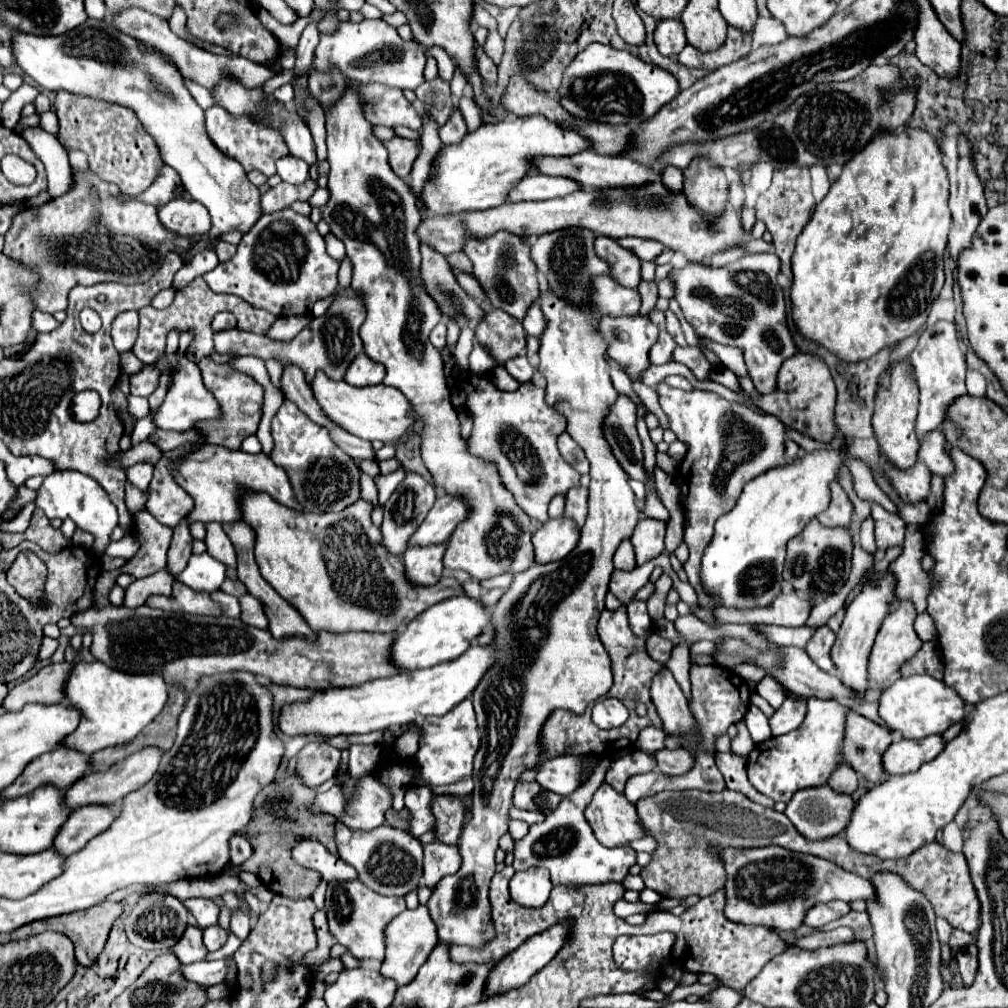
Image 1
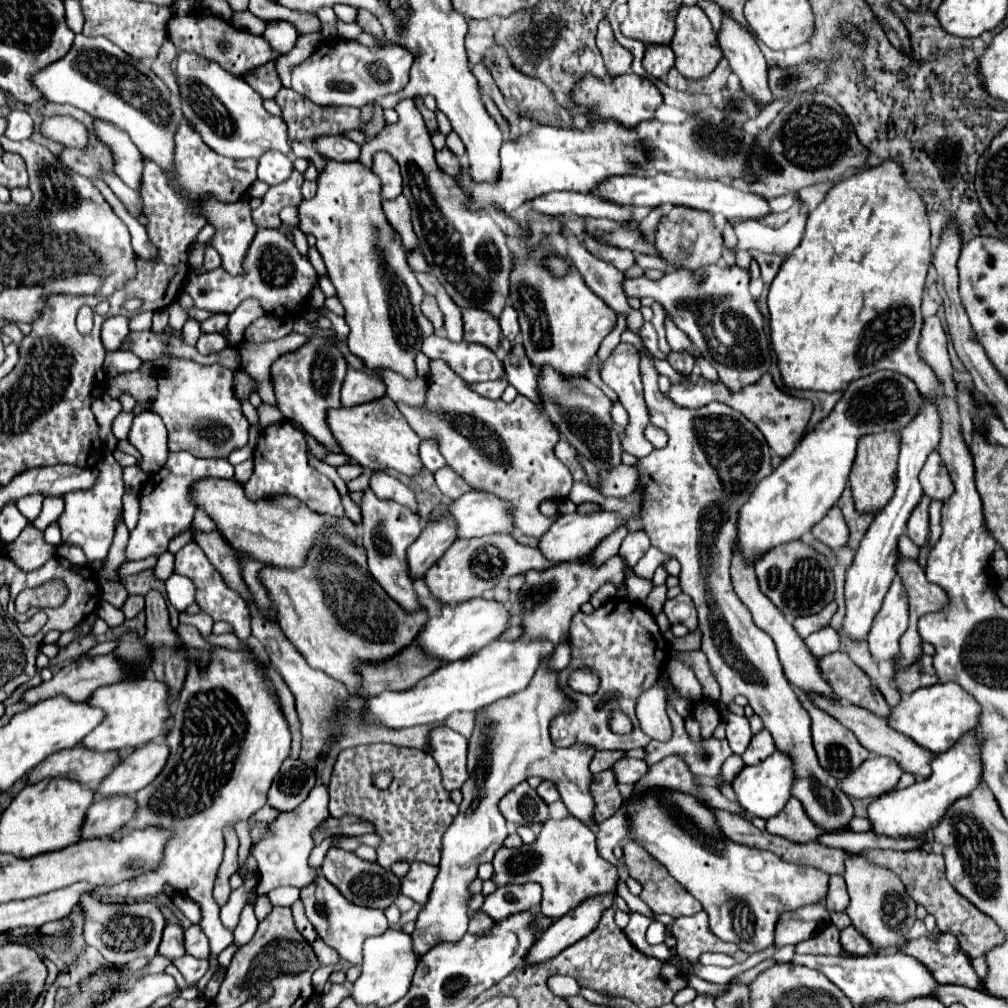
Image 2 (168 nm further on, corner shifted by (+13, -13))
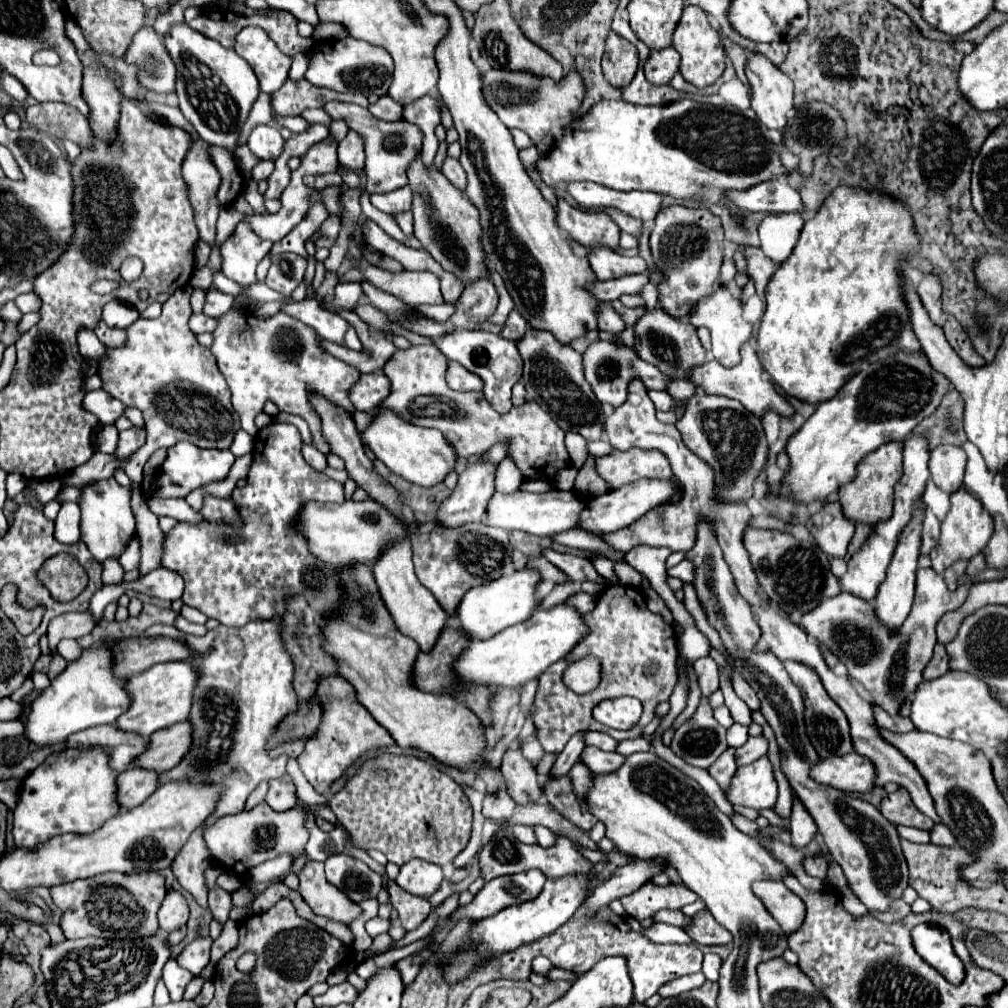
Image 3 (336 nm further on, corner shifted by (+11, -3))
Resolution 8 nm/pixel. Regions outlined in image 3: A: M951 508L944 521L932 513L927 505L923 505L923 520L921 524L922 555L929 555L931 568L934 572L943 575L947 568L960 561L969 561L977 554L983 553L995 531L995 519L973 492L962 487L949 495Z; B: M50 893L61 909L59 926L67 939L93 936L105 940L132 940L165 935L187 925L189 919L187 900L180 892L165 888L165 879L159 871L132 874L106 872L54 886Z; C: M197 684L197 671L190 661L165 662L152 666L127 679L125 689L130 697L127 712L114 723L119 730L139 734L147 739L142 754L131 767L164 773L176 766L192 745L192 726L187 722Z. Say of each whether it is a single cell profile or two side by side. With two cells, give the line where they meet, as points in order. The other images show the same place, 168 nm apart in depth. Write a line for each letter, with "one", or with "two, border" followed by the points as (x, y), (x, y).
A: two, border (941, 521), (939, 536), (929, 554)
B: two, border (167, 889), (156, 912), (160, 933)
C: two, border (186, 721), (179, 721), (158, 729), (146, 738)

